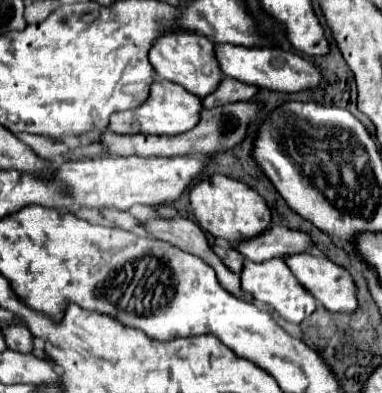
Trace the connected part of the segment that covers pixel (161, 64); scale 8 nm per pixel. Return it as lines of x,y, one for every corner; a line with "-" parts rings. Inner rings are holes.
167,33
149,51
151,65
155,67
155,73
161,75
167,81
183,85
193,95
199,95
201,99
211,95
223,79
223,71
219,69
217,57
215,57
215,45
209,39
203,39
201,35
191,33

